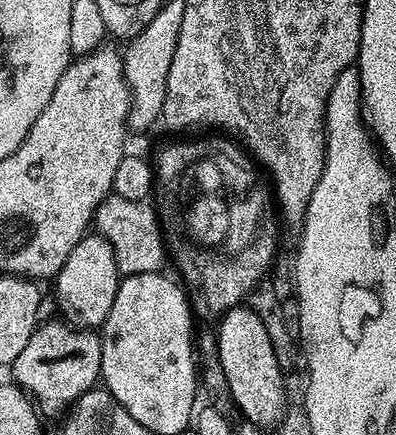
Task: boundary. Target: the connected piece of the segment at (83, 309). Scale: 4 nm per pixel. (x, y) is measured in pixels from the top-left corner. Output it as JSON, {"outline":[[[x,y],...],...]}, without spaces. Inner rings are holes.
{"outline":[[[97,235],[82,237],[52,281],[52,296],[61,320],[79,331],[97,330],[108,319],[108,311],[112,311],[112,299],[116,299],[119,280],[112,245]]]}

